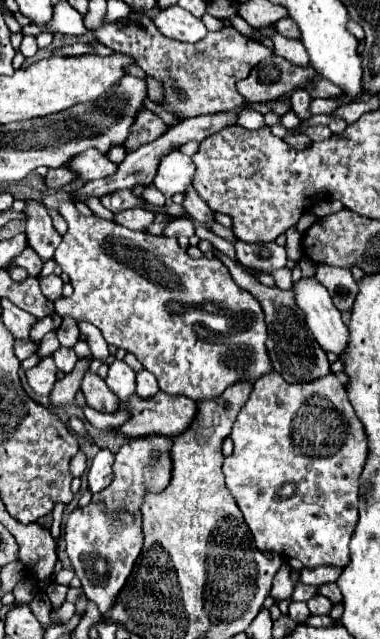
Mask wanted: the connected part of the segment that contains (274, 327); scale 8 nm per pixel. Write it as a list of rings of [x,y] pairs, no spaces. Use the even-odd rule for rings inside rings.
[[[214,250],[214,254],[226,264],[226,268],[230,270],[236,284],[242,286],[244,290],[252,292],[252,296],[258,298],[258,302],[262,304],[264,314],[266,314],[266,326],[268,326],[268,352],[270,352],[274,370],[280,372],[286,382],[310,382],[310,380],[328,376],[330,362],[326,358],[326,352],[322,352],[322,348],[318,348],[318,342],[314,340],[314,336],[310,336],[310,330],[306,328],[306,322],[302,316],[302,310],[294,304],[292,292],[280,290],[280,288],[266,288],[258,280],[254,280],[254,276],[246,268],[232,262],[222,252]]]

